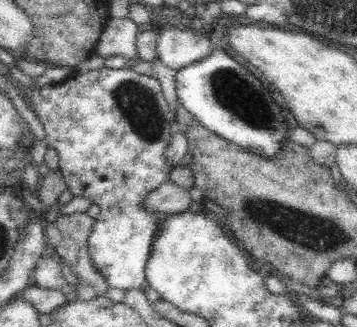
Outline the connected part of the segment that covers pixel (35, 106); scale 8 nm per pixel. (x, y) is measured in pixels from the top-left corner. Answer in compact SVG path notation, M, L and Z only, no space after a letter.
M127 65L121 69L111 69L103 66L100 69L84 70L80 71L75 69L69 74L69 76L60 82L54 83L56 85L50 85L50 87L35 87L32 90L26 87L30 93L26 93L26 105L32 110L36 117L40 120L46 133L45 142L48 148L55 149L58 155L59 170L62 174L62 180L66 184L66 189L73 196L84 196L88 198L90 203L95 203L100 206L100 215L95 219L90 235L86 239L88 246L88 258L92 260L92 266L98 270L98 274L104 276L104 282L108 284L108 287L122 289L140 289L142 284L145 283L145 265L148 261L148 255L150 255L150 247L152 247L152 239L154 239L154 232L159 229L159 222L161 221L160 215L146 208L142 208L142 199L152 191L156 189L161 183L170 180L170 168L166 158L164 157L167 143L170 141L171 134L173 132L171 127L172 113L169 110L168 102L163 95L162 84L157 79L156 75L139 75L131 66Z

